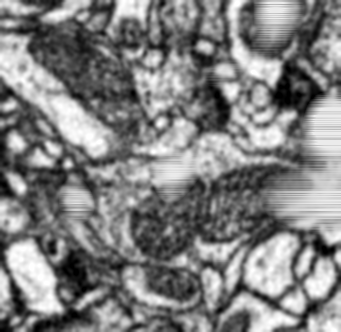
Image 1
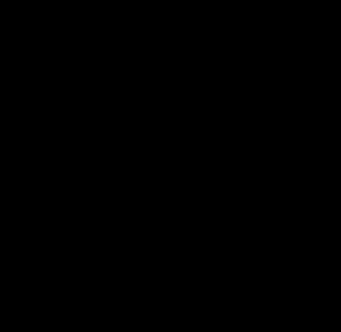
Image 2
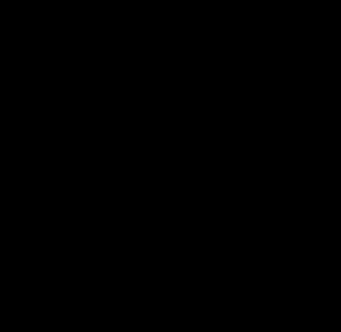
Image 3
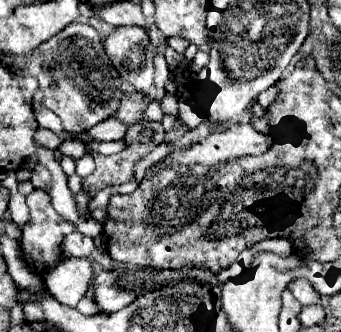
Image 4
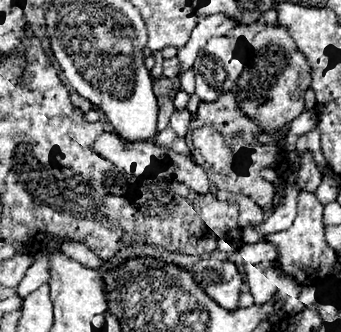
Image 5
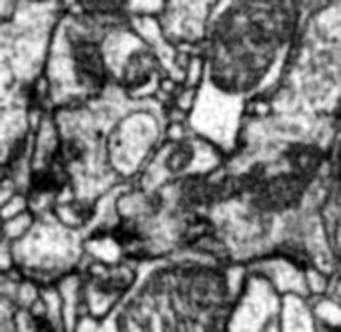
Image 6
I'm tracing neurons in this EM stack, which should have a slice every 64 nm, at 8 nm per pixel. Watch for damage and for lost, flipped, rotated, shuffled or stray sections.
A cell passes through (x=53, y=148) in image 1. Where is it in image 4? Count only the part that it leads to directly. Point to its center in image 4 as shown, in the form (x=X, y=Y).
(x=75, y=150)

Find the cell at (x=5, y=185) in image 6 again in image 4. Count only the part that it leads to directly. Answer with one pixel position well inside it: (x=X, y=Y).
(x=1, y=197)

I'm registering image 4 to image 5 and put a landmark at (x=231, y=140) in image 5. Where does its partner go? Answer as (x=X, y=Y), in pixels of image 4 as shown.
(x=119, y=133)

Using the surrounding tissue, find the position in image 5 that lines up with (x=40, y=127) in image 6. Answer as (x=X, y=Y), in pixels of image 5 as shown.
(x=310, y=134)

